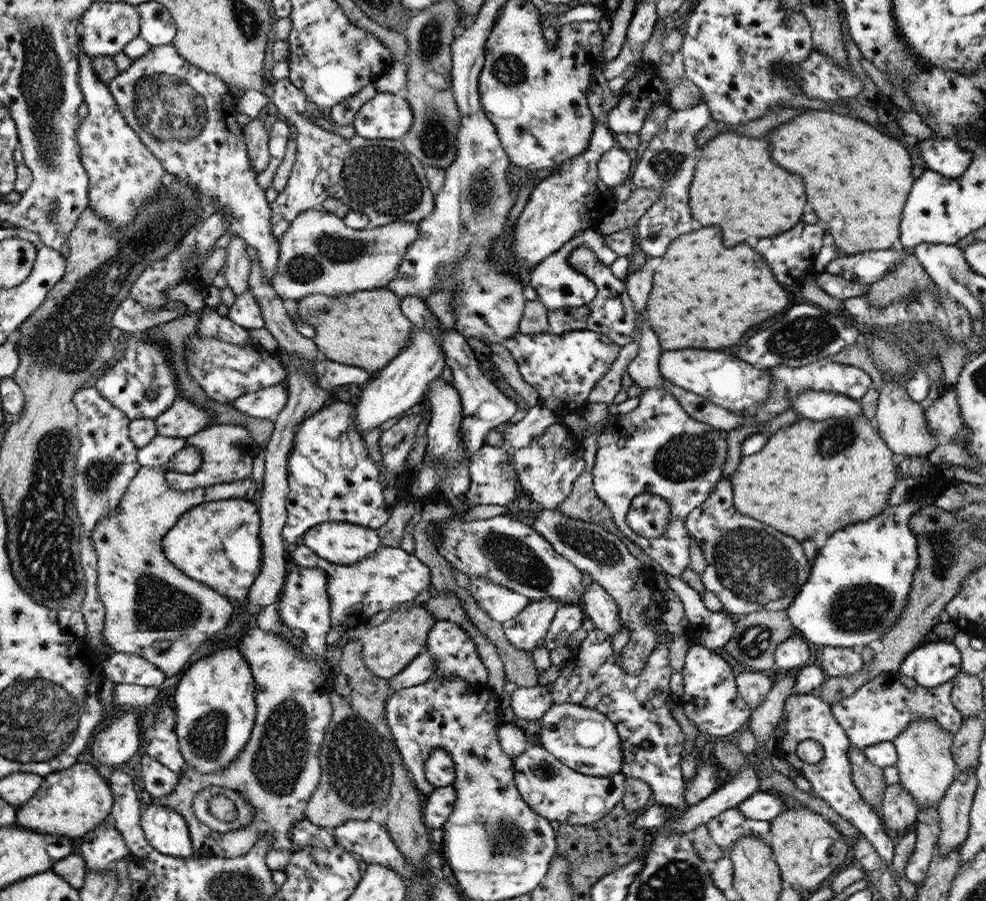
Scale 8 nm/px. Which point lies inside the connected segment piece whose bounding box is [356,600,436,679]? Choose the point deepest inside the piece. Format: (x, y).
(388, 649)

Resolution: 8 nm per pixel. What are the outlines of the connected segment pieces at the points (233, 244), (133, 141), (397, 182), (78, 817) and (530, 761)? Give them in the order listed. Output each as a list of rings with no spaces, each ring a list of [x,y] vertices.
[[[231,234],[231,241],[228,247],[228,257],[226,257],[225,265],[222,271],[225,272],[227,286],[235,294],[241,294],[249,289],[249,274],[251,269],[251,258],[247,255],[247,242]]]
[[[79,38],[79,64],[80,64],[80,86],[83,96],[87,102],[89,112],[86,118],[82,119],[79,130],[75,132],[75,141],[79,148],[80,159],[84,164],[84,169],[90,177],[90,207],[100,218],[105,218],[111,228],[127,228],[133,224],[139,208],[153,196],[163,186],[166,170],[162,162],[154,156],[151,149],[139,139],[138,133],[126,121],[123,113],[119,111],[115,97],[112,96],[108,85],[104,84],[98,76],[95,75],[91,62],[92,56],[88,56],[81,48],[81,38]]]
[[[288,77],[276,81],[274,94],[270,101],[277,106],[279,112],[285,115],[288,122],[292,124],[294,134],[297,135],[295,140],[297,142],[296,163],[292,167],[286,187],[278,193],[273,203],[270,203],[271,233],[277,239],[284,236],[286,229],[301,212],[320,208],[322,202],[327,198],[339,198],[349,206],[350,210],[368,215],[369,226],[372,227],[398,220],[420,224],[428,214],[432,214],[435,207],[435,194],[429,189],[425,173],[427,167],[420,164],[404,148],[401,140],[368,139],[358,135],[347,139],[330,131],[322,122],[316,125],[312,121],[308,121],[303,115],[306,98],[302,94],[302,90],[296,88]]]
[[[78,763],[61,771],[52,772],[45,777],[42,786],[32,799],[18,809],[17,826],[56,835],[58,838],[82,839],[89,832],[103,824],[114,806],[114,793],[110,784],[89,763]]]
[[[531,744],[514,762],[514,780],[521,797],[536,814],[554,824],[596,824],[621,802],[625,793],[627,776],[624,773],[598,777],[576,772],[554,758],[541,744]]]

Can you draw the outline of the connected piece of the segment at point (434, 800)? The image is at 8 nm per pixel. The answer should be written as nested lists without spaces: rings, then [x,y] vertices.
[[[452,785],[435,788],[423,803],[423,821],[431,829],[441,829],[449,819],[457,799]]]

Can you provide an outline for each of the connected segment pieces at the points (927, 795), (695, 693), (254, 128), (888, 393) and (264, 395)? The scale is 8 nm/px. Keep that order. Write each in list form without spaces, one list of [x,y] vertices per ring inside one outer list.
[[[917,718],[893,740],[897,750],[897,767],[900,783],[914,797],[918,808],[938,806],[948,787],[958,774],[956,761],[951,753],[953,736],[935,720]]]
[[[693,645],[687,652],[681,674],[683,676],[684,692],[675,699],[682,707],[684,714],[702,733],[730,739],[739,734],[749,721],[752,709],[745,704],[738,694],[734,680],[734,672],[730,664],[722,659],[719,651],[704,646]]]
[[[258,117],[252,118],[251,122],[243,126],[243,135],[246,137],[251,167],[258,175],[268,166],[271,156],[271,152],[268,152],[268,132],[264,130],[264,121]]]
[[[885,378],[884,386],[880,390],[880,398],[878,398],[876,421],[874,423],[879,430],[881,438],[896,457],[926,457],[936,446],[942,444],[942,441],[936,435],[932,435],[922,405],[911,400],[900,384],[890,382]]]
[[[288,379],[274,387],[240,396],[232,402],[232,407],[248,416],[272,419],[288,404]]]

